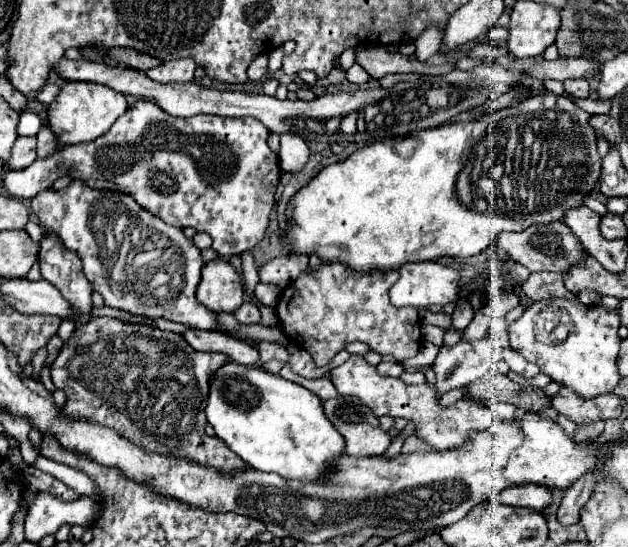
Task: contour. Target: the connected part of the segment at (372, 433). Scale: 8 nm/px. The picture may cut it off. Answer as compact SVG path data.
M356 397L324 401L324 413L346 439L346 453L354 457L384 455L394 437L380 427L378 417Z

